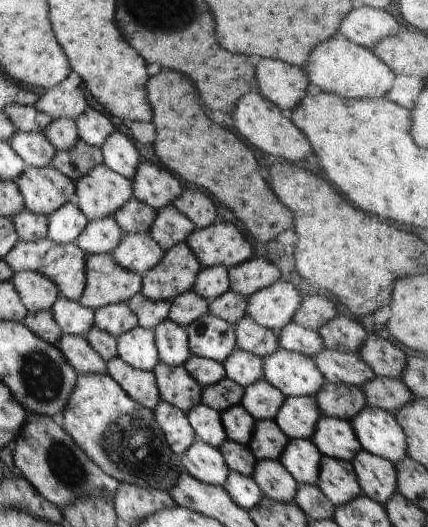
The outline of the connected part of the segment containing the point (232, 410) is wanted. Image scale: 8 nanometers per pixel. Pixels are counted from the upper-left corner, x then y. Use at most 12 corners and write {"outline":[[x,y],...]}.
{"outline":[[242,404],[222,411],[227,439],[251,441],[256,421]]}

